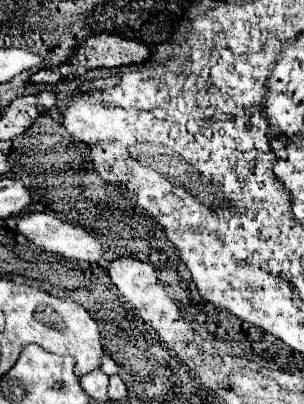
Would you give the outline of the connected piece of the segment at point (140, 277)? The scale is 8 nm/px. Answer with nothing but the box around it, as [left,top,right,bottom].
[103,258,185,324]

